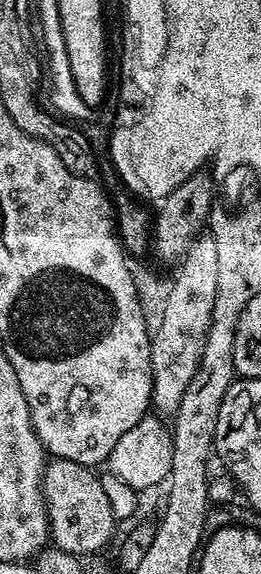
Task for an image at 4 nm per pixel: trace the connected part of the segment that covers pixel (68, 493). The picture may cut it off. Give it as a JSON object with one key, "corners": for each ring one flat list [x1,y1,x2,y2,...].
{"corners":[[65,458,51,459,45,465,43,496,48,508,49,537,55,549,84,558,111,542,118,519,103,491,99,475,91,467]]}

